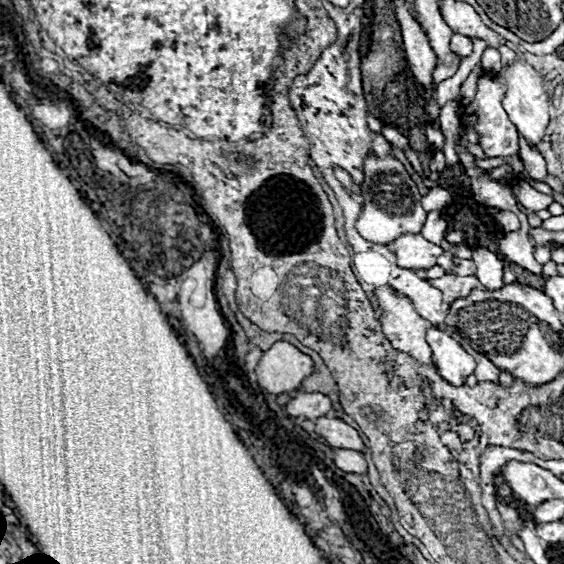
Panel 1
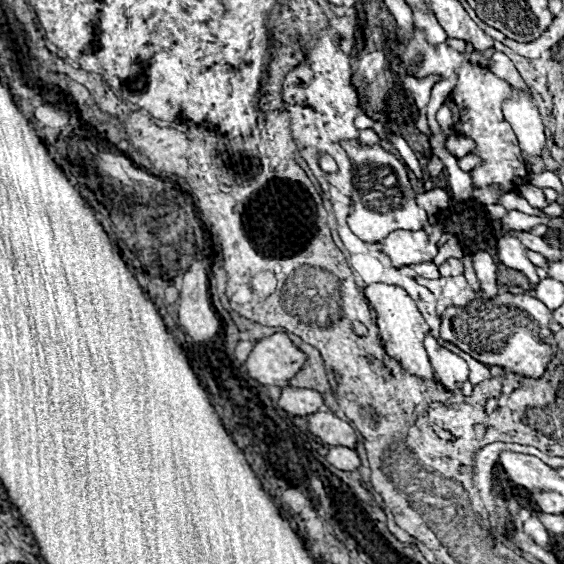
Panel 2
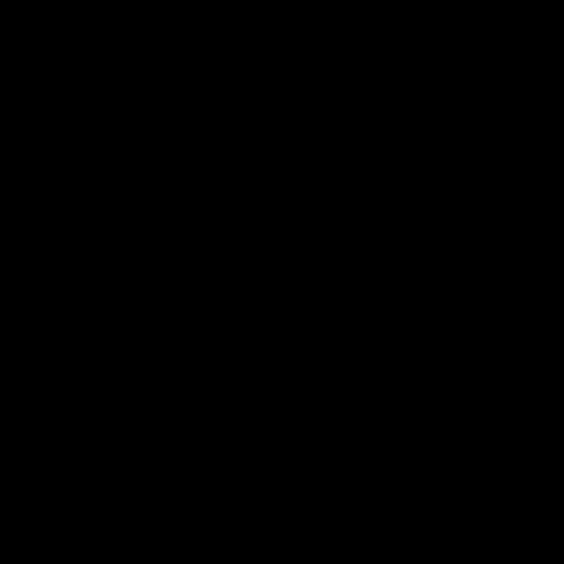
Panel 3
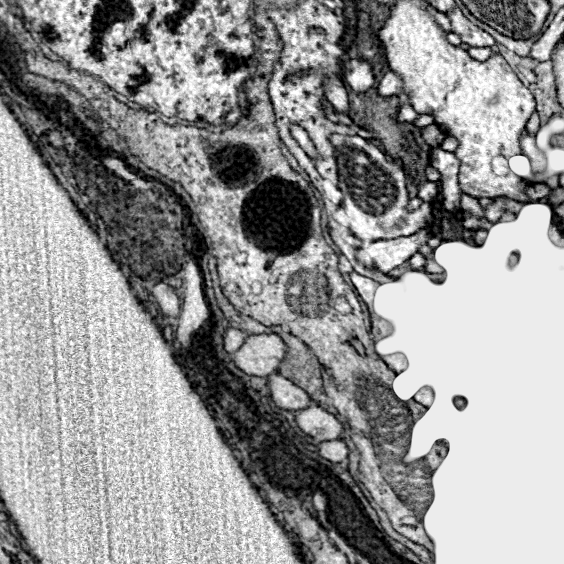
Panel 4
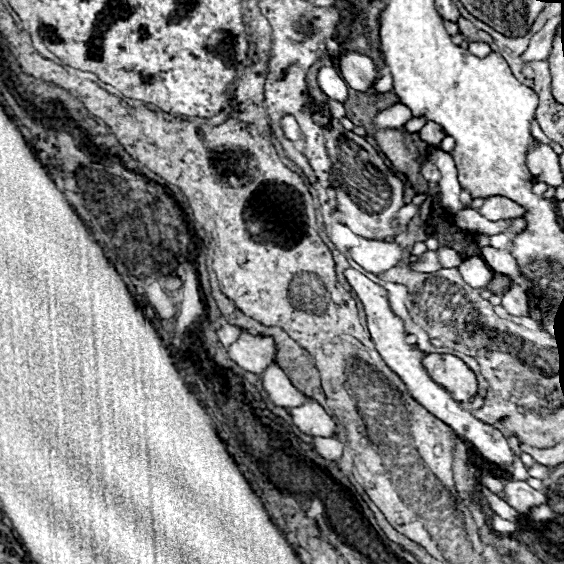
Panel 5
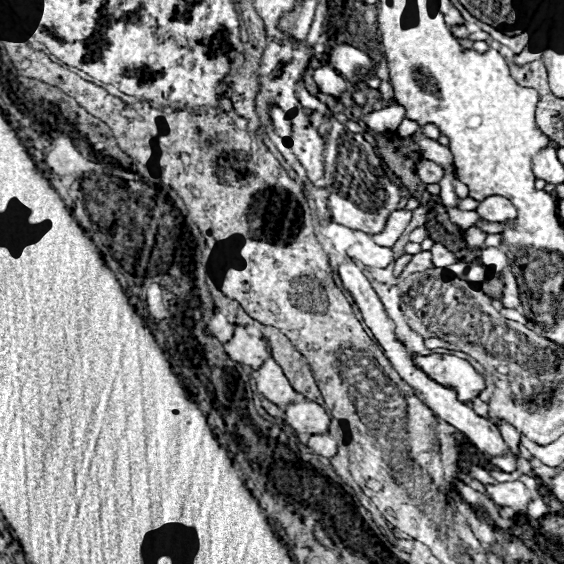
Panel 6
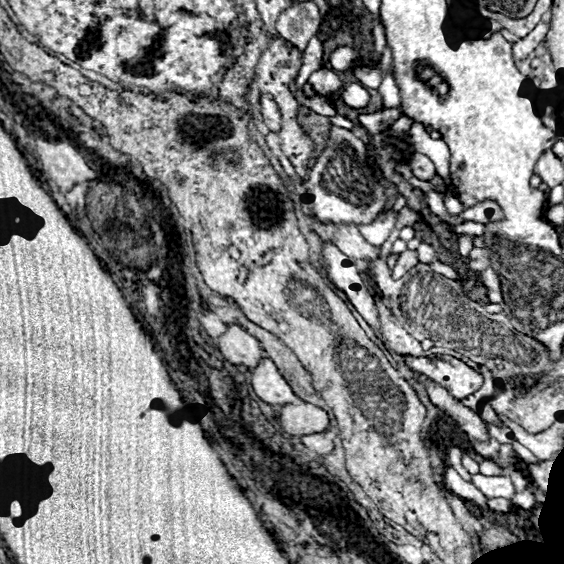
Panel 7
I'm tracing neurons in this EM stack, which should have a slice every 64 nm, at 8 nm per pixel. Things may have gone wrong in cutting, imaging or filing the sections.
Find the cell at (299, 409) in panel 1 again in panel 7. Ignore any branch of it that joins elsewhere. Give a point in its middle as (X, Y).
(267, 381)

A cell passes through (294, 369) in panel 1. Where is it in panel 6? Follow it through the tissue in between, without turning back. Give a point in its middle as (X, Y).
(243, 349)

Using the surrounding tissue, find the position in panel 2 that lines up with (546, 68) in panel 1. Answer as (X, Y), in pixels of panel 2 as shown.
(536, 68)

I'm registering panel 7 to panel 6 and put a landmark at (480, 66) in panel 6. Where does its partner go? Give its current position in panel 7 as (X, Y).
(486, 55)

